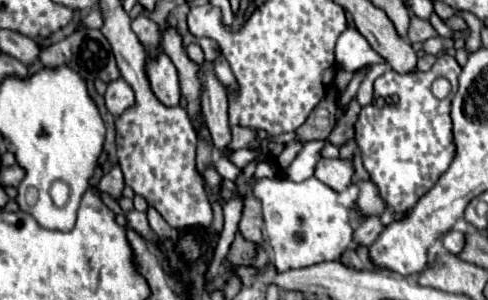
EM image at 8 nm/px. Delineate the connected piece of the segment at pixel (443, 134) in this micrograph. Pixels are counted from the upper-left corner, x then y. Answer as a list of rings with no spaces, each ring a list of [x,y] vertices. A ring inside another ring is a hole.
[[[441,56],[427,72],[407,72],[397,74],[387,70],[375,80],[375,86],[389,86],[389,94],[397,94],[397,102],[373,102],[363,106],[355,122],[355,140],[359,144],[365,170],[377,184],[381,198],[395,212],[409,212],[417,200],[427,194],[439,180],[439,176],[449,168],[455,158],[455,142],[451,136],[451,100],[457,92],[457,78],[461,66],[455,56]],[[435,78],[447,78],[453,86],[451,94],[437,100],[431,92]]]

